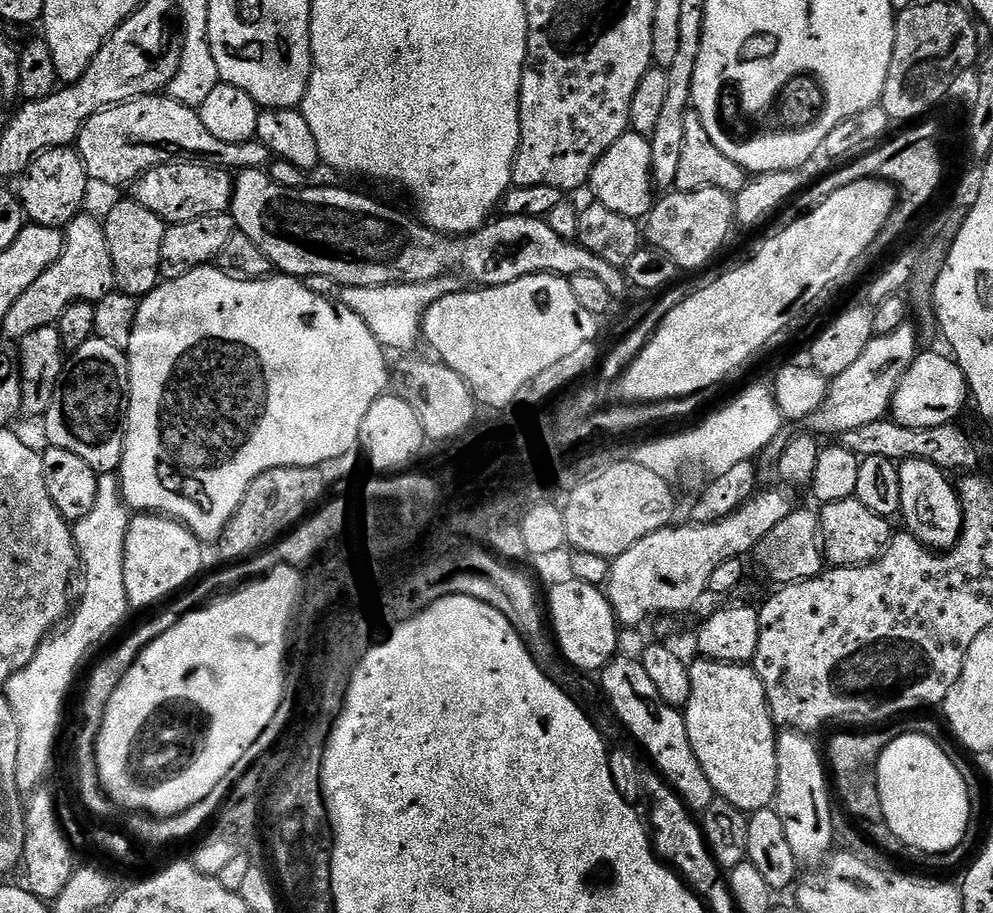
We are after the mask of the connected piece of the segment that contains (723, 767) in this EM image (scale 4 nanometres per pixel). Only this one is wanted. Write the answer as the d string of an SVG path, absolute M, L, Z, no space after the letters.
M696 658L688 669L690 698L682 709L690 746L710 778L717 797L751 814L775 801L778 786L778 725L768 708L766 690L753 668Z

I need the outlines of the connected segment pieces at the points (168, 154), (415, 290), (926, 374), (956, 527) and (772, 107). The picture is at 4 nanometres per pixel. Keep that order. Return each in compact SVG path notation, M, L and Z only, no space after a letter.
M153 94L139 96L137 100L128 100L124 104L113 104L94 114L82 126L78 141L78 151L82 162L88 171L89 181L100 184L131 185L142 173L163 164L177 162L191 162L194 164L208 164L211 168L225 170L239 170L241 168L267 169L270 164L270 154L266 146L253 138L246 142L222 142L222 138L214 138L206 126L202 126L199 111L182 102L172 99L167 94Z
M441 274L434 280L427 280L421 284L382 284L379 286L371 286L372 288L344 288L341 287L338 292L339 303L344 304L350 310L354 310L354 314L358 314L358 318L362 318L362 322L366 322L366 326L370 326L370 330L378 338L378 342L383 344L385 349L392 348L408 348L404 350L412 350L416 343L422 340L422 325L424 323L424 311L434 302L438 302L443 296L448 296L451 292L457 291L458 284L455 284L453 277L448 274Z
M917 351L894 390L890 416L896 423L907 428L929 428L961 419L964 407L970 404L968 383L955 359L945 356L940 352Z
M901 460L898 464L900 481L902 482L902 502L900 503L899 515L904 516L903 527L918 542L922 542L933 550L947 550L953 548L958 542L960 531L964 525L964 515L960 506L960 494L955 483L951 484L949 473L944 469L934 466L934 462L925 460Z
M804 68L804 72L792 72L772 96L768 96L768 104L764 108L744 108L744 100L740 100L740 88L728 88L728 97L722 105L726 130L730 130L731 140L736 144L748 144L748 140L760 140L760 136L796 136L796 132L808 132L808 128L816 128L820 120L824 120L824 112L828 112L828 84L820 80L820 72L812 72L812 68Z

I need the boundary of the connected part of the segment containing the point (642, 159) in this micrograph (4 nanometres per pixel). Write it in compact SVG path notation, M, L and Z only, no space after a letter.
M631 130L624 133L598 162L592 171L590 189L594 195L595 203L614 210L626 218L639 221L647 217L652 211L654 203L654 185L652 182L652 171L650 170L650 139L640 136Z

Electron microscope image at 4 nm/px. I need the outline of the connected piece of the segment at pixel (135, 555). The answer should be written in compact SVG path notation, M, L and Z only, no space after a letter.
M133 515L128 522L124 551L124 577L129 605L133 609L148 608L156 603L159 605L187 589L201 575L204 552L200 548L203 548L202 541L196 534L186 524L179 524L170 516Z

